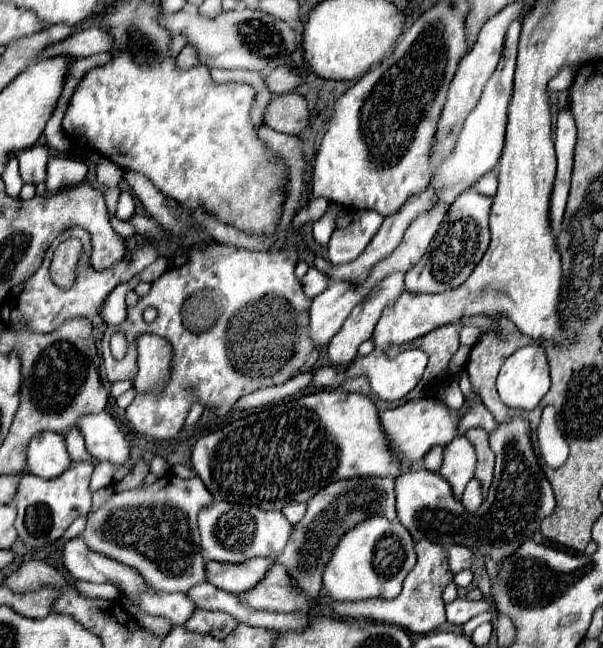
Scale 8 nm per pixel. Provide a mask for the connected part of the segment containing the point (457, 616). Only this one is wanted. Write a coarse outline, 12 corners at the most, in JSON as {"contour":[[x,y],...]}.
{"contour":[[458,596],[446,604],[450,624],[466,624],[490,608],[486,600]]}

